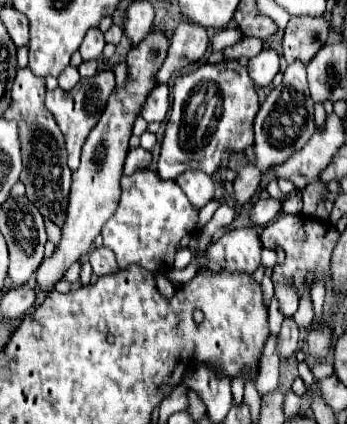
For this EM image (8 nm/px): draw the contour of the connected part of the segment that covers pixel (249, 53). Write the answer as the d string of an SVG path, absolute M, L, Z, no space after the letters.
M245 37L245 39L241 39L239 43L223 49L223 55L225 55L225 59L239 59L239 57L243 57L243 55L245 55L245 57L253 57L253 55L257 55L261 49L263 49L263 41L261 41L261 39L257 39L257 37Z

